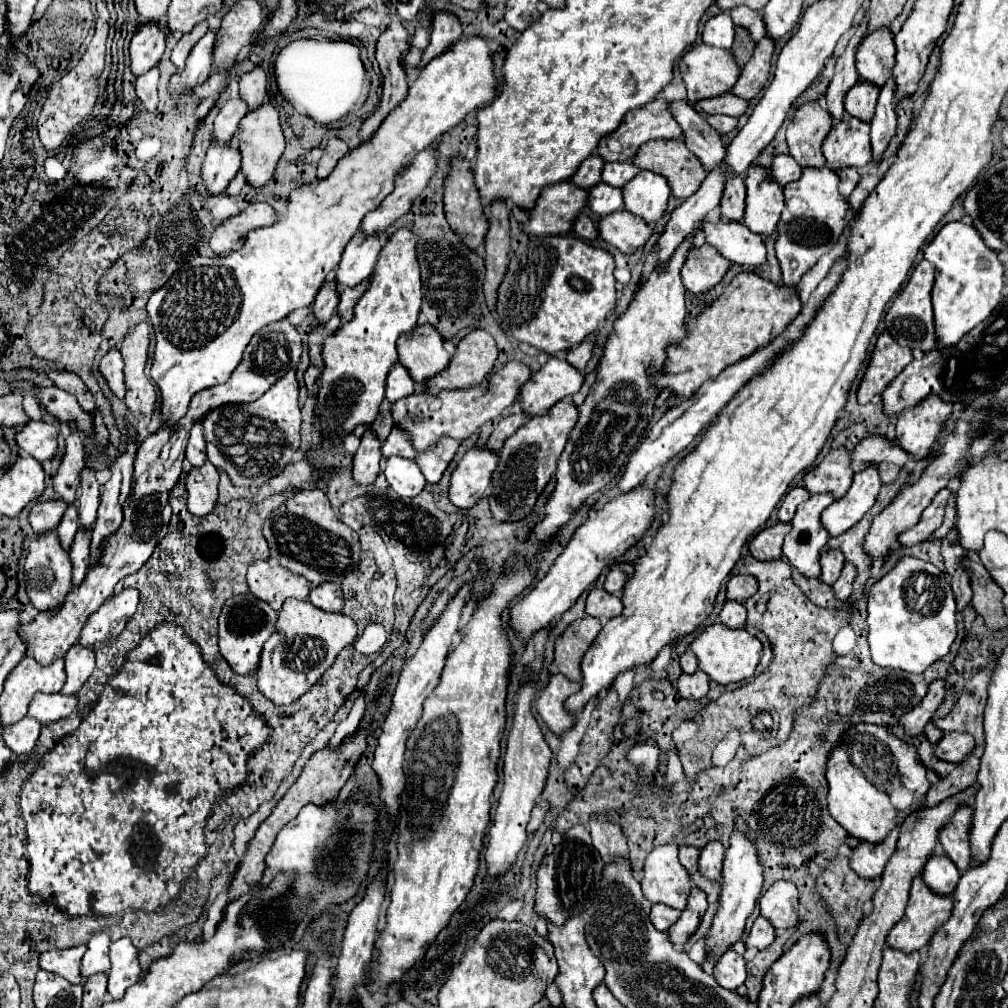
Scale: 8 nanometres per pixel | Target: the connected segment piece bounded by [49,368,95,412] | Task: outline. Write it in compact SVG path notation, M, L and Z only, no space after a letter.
M61 368L57 372L51 372L49 378L55 382L57 388L73 394L85 412L95 412L95 398L93 398L89 388L83 384L83 380L77 374L67 372L67 370Z

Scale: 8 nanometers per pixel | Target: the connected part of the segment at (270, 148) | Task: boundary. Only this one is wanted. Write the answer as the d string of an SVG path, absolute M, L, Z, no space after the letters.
M265 102L263 106L259 106L259 110L251 110L247 112L247 116L239 122L239 130L237 130L237 140L239 140L239 150L243 156L241 162L241 172L245 174L247 182L253 186L263 186L265 182L271 180L275 166L285 150L285 138L283 138L283 128L279 122L279 112L275 110L273 104Z

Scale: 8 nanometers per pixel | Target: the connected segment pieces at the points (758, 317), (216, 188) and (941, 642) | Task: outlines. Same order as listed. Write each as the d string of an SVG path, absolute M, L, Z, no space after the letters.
M741 272L737 278L725 288L723 296L717 298L703 314L697 318L697 326L687 332L685 340L679 346L667 348L667 364L661 374L653 376L653 384L663 390L669 388L675 396L679 398L691 398L691 394L709 378L717 378L729 364L753 354L755 350L767 346L771 340L775 340L785 326L801 312L801 300L799 300L799 290L797 286L785 286L785 284L775 284L769 280L763 280L757 274Z
M235 138L231 142L211 142L201 174L211 194L219 194L227 188L231 178L239 172L239 150L235 150Z
M901 556L897 566L889 574L885 574L869 592L867 628L871 658L875 664L883 668L923 674L933 662L949 654L949 648L957 636L957 602L955 594L951 594L951 582L937 566L913 556Z

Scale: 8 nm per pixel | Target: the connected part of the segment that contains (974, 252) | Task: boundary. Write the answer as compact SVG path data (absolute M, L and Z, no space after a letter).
M963 222L945 224L937 236L923 250L925 260L935 266L935 286L933 286L933 312L939 348L957 344L969 330L983 322L995 306L1003 300L1003 264L997 252L985 246L979 232Z

